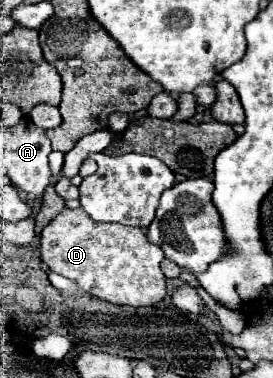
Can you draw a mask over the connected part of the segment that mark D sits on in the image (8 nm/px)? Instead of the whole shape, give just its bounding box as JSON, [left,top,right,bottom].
[40,208,166,306]

